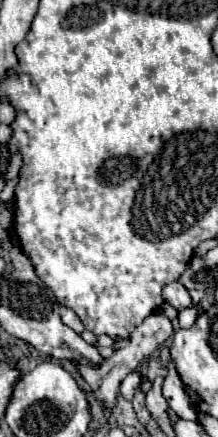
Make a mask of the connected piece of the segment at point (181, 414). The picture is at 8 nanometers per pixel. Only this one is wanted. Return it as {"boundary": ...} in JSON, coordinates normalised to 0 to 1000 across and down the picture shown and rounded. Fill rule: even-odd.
{"boundary":[[[789,828],[771,838],[771,860],[752,865],[752,879],[743,879],[743,906],[761,911],[771,929],[798,938],[798,947],[817,957],[908,961],[899,938],[872,924],[872,911],[853,906],[853,892],[835,888],[835,870],[826,870],[826,860],[807,851],[807,838]]]}

